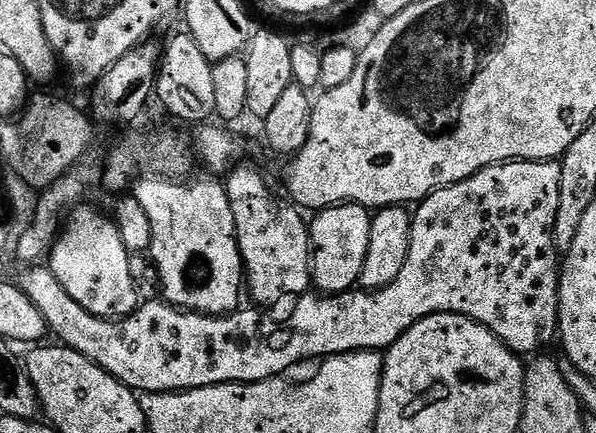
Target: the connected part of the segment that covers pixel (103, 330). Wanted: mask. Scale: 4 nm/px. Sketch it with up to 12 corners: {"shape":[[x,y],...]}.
{"shape":[[559,161],[429,194],[402,272],[309,292],[285,322],[141,301],[49,331],[141,395],[387,351],[431,314],[515,354],[557,337]]}

